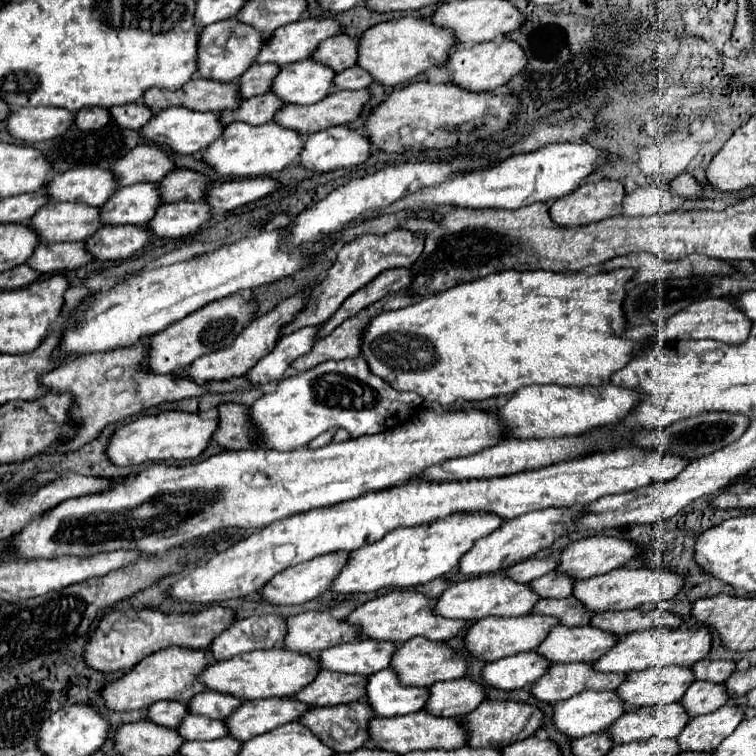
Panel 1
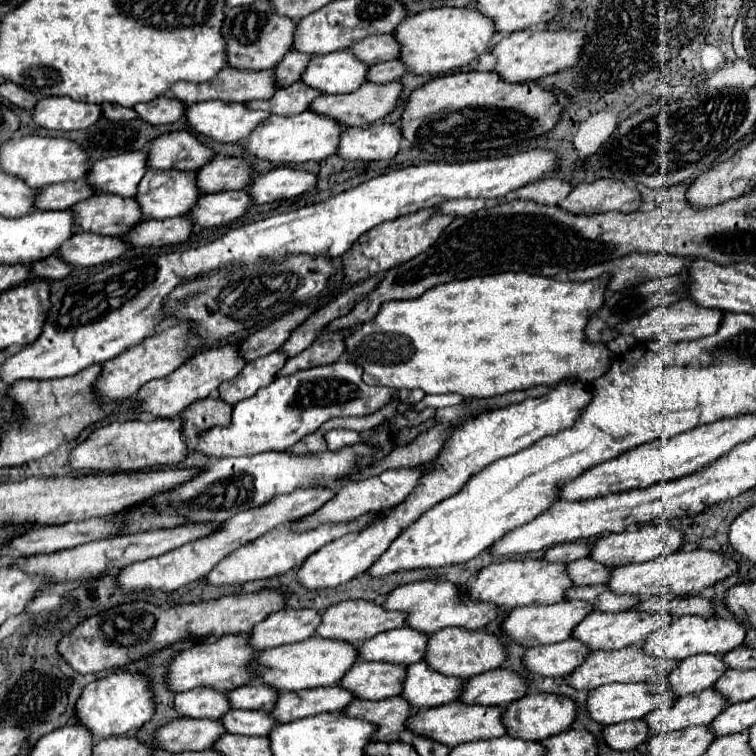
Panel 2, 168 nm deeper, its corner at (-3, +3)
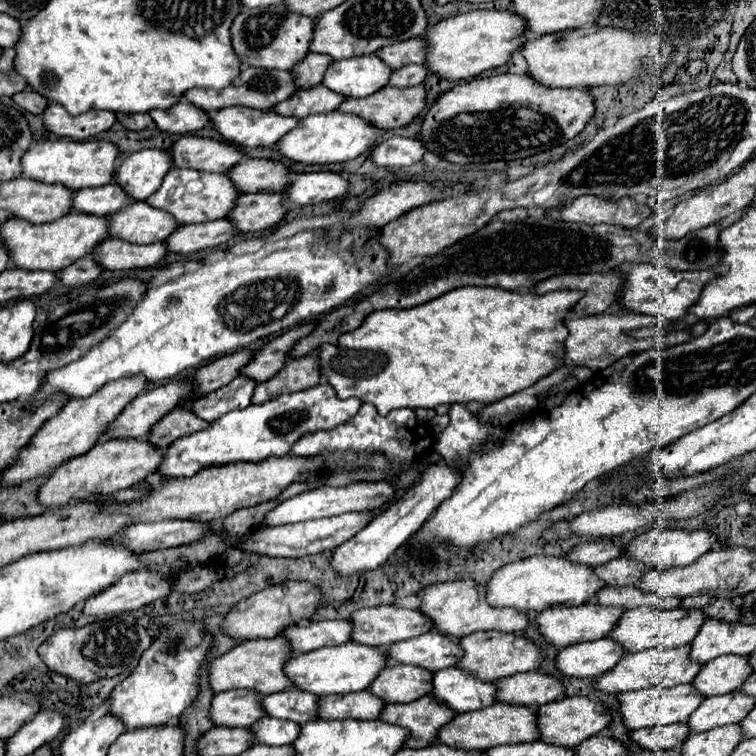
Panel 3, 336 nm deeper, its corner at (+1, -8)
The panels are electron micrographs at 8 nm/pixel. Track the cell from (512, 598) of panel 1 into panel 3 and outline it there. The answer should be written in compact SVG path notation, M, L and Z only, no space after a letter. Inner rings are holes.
M528 557L498 569L486 583L486 599L492 607L512 607L518 611L544 611L552 605L582 605L604 587L588 565L574 565L564 557Z

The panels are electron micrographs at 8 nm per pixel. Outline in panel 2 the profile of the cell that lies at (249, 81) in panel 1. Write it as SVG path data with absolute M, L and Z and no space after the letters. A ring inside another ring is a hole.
M298 50L288 52L288 56L284 56L284 60L274 68L278 86L286 88L286 86L298 82L300 76L304 74L304 70L308 68L310 58L312 58L310 54L304 54L304 52L298 52Z

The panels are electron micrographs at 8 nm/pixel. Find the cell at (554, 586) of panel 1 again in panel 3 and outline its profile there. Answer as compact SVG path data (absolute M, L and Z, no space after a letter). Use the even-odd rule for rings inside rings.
M626 557L612 559L604 565L594 567L594 573L606 583L606 587L626 587L636 585L644 575L644 565L630 561Z

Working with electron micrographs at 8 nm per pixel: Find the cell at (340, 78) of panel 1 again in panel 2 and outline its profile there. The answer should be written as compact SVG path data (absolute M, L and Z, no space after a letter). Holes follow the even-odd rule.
M388 60L388 62L380 62L380 64L370 66L368 80L376 82L376 84L384 84L384 82L398 80L404 74L406 74L406 66L402 60Z

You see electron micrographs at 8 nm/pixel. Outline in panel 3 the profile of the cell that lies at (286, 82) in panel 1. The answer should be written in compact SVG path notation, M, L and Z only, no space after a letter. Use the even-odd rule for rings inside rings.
M376 55L332 61L324 73L322 85L342 97L368 97L388 83L390 69Z

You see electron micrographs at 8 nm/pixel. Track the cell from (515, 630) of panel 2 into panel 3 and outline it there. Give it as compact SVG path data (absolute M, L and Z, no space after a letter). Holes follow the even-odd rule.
M582 603L578 607L550 607L544 609L538 617L536 617L536 625L538 625L538 633L542 635L542 639L548 645L556 645L556 647L568 647L574 643L582 643L582 641L596 641L600 637L606 637L610 633L610 629L614 627L614 623L620 619L624 611L618 607L602 607L602 605L594 605L594 603Z

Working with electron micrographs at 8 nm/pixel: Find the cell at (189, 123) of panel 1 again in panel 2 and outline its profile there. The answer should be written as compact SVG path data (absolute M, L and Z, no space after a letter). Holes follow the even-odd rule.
M208 100L194 106L188 106L186 120L192 126L192 132L206 134L218 142L240 142L246 140L254 128L264 122L270 112L250 110L246 104Z

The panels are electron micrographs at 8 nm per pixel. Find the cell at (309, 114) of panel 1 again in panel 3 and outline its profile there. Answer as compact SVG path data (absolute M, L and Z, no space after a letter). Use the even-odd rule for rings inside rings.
M424 85L416 87L382 87L364 99L344 99L338 107L340 113L352 113L364 117L376 129L398 129L408 125L424 109L426 89Z

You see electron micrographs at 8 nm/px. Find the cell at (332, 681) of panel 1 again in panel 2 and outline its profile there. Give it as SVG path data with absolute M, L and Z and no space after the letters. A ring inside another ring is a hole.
M358 660L352 670L342 678L340 686L348 688L356 698L362 700L384 700L402 694L404 678L404 664Z

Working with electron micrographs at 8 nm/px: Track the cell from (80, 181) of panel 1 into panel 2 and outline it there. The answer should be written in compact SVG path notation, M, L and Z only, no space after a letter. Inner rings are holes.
M126 152L94 162L86 180L88 184L96 184L100 192L136 196L138 184L146 172L148 172L146 152Z

